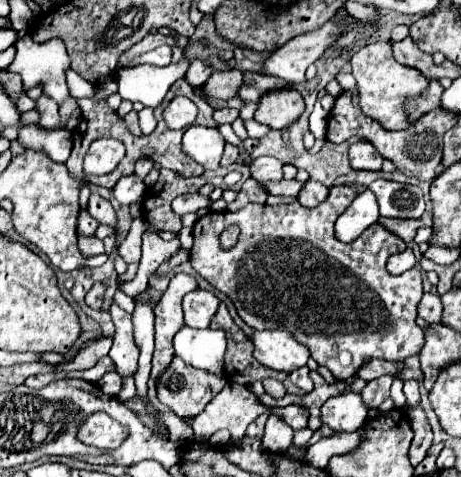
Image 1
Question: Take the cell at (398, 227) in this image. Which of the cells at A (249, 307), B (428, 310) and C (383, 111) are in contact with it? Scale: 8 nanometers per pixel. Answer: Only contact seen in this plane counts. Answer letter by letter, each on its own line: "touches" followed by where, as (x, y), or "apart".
A: touches (393, 233)
B: apart
C: apart

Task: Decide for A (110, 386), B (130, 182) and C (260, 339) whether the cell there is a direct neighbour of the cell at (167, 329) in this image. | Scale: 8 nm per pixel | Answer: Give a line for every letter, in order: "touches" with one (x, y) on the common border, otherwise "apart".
A: apart
B: apart
C: apart

